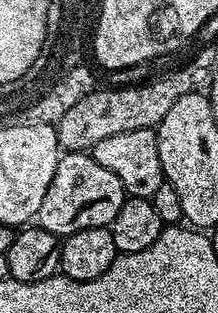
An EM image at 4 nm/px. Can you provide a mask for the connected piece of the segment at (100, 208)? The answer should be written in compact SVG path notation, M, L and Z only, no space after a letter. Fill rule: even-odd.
M67 151L57 162L55 177L47 185L43 205L39 205L36 222L43 229L58 237L73 235L76 231L92 227L109 227L115 221L115 213L124 205L127 196L119 177L111 169L103 169L92 154L84 151Z

